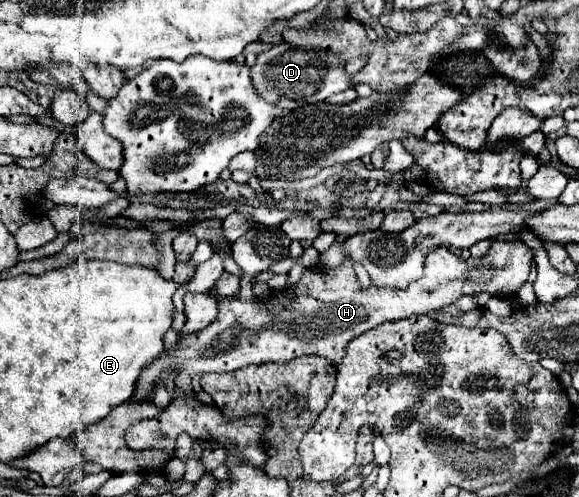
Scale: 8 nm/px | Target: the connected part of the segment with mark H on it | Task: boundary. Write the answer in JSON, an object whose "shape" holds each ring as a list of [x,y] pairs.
{"shape":[[[504,242],[492,244],[490,252],[482,258],[462,260],[448,248],[436,248],[434,272],[412,282],[408,288],[360,288],[352,262],[342,262],[338,268],[312,272],[308,270],[302,280],[288,288],[292,296],[292,308],[282,308],[272,316],[270,308],[258,300],[240,302],[238,298],[222,298],[218,302],[216,320],[196,334],[180,336],[174,348],[164,350],[154,362],[146,364],[138,376],[136,390],[130,402],[150,400],[150,390],[156,382],[164,380],[170,372],[178,376],[202,376],[206,372],[234,372],[244,366],[264,364],[264,362],[288,362],[296,356],[316,354],[330,360],[334,366],[346,354],[346,346],[352,338],[364,334],[366,330],[390,322],[408,318],[410,314],[428,314],[440,310],[460,296],[490,292],[492,296],[512,298],[518,288],[528,280],[528,272],[534,262],[534,252],[524,242]]]}

